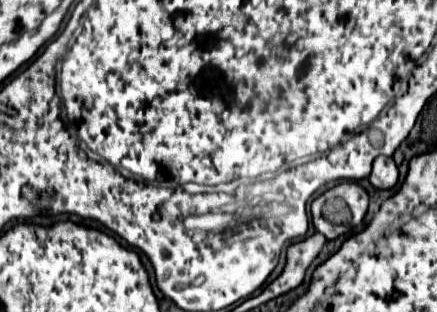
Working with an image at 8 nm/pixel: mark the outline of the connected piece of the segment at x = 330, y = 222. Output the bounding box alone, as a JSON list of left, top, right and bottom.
[310,183,368,239]

